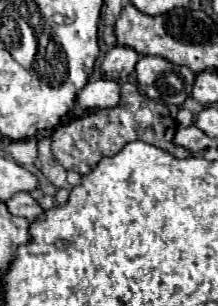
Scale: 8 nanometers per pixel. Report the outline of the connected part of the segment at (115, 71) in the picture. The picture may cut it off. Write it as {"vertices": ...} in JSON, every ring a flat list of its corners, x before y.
{"vertices":[[114,46,112,50,108,50,100,62,100,70,104,72,106,78,112,78,112,80,118,80,118,82,124,82,128,78,128,74,134,70,136,62,140,60,142,56,128,48,128,46]]}

